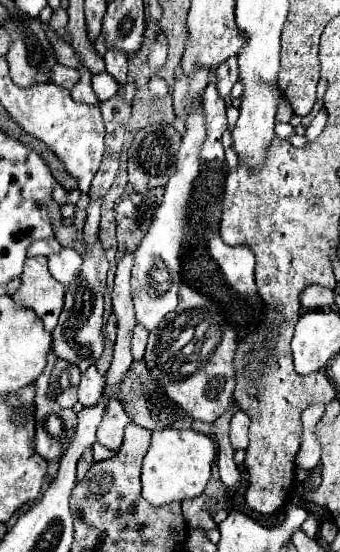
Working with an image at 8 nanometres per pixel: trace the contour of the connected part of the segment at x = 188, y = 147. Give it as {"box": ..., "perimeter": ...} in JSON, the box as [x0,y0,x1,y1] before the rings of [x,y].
{"box":[132,103,206,331],"perimeter":[[[198,103],[186,121],[186,135],[182,137],[182,145],[178,151],[176,173],[170,177],[170,183],[164,189],[164,201],[154,215],[154,223],[134,255],[132,301],[134,301],[134,309],[136,309],[136,323],[140,327],[144,327],[146,331],[154,331],[154,327],[158,327],[160,321],[168,313],[172,313],[178,305],[178,299],[176,299],[176,293],[180,287],[178,255],[182,251],[182,243],[184,243],[184,235],[186,235],[186,215],[188,215],[186,211],[188,211],[192,181],[198,177],[198,171],[200,171],[198,147],[202,145],[204,137],[206,137],[206,129],[202,123],[202,107]]]}

